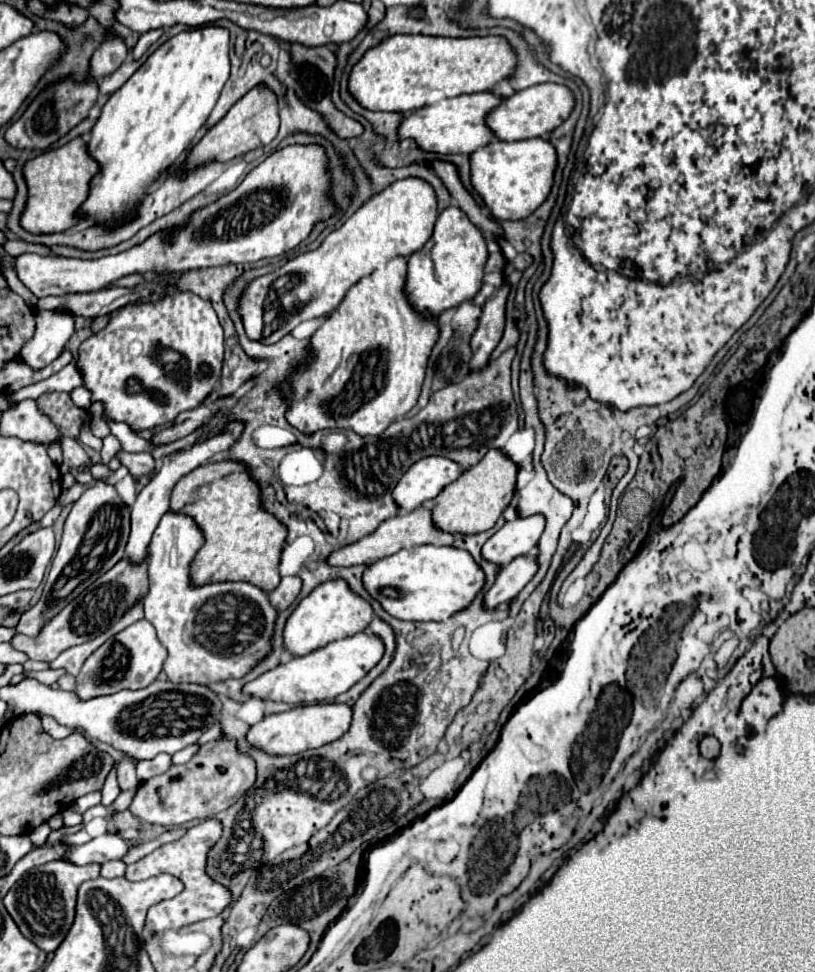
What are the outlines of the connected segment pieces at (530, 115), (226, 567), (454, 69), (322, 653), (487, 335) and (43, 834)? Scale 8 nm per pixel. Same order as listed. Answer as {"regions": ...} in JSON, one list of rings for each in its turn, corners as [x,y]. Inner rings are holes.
{"regions":[[[[540,83],[536,87],[528,87],[528,91],[516,91],[512,97],[506,97],[498,107],[494,107],[486,115],[486,125],[500,141],[546,137],[570,115],[572,107],[574,107],[574,95],[566,85]]],[[[218,461],[184,475],[172,489],[170,511],[192,517],[206,539],[190,565],[192,585],[248,581],[266,593],[278,587],[278,563],[286,541],[286,527],[260,507],[260,489],[244,465]]],[[[394,35],[384,39],[380,45],[368,49],[364,57],[354,65],[348,77],[348,91],[364,109],[408,113],[426,105],[434,105],[446,97],[488,91],[498,81],[506,79],[508,71],[512,71],[512,51],[508,51],[508,43],[504,43],[504,37],[446,39],[426,35]]],[[[356,633],[352,637],[328,643],[326,647],[312,651],[304,657],[292,657],[286,663],[280,663],[278,667],[266,671],[258,679],[246,683],[242,687],[242,693],[258,699],[270,699],[270,701],[284,701],[290,705],[310,705],[310,703],[322,703],[332,701],[340,693],[348,691],[352,685],[356,685],[384,655],[382,641],[368,633]]],[[[502,285],[500,289],[496,289],[496,293],[490,297],[490,301],[486,301],[482,307],[478,329],[470,339],[470,347],[472,347],[470,371],[482,371],[488,365],[490,353],[496,349],[498,341],[502,339],[504,305],[506,305],[508,291],[510,291],[508,285]]],[[[44,823],[44,825],[40,825],[36,831],[32,831],[30,833],[30,839],[32,839],[32,843],[34,843],[34,847],[44,847],[46,843],[48,843],[48,823]]]]}

